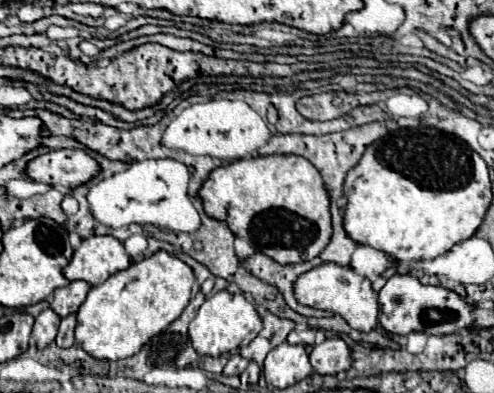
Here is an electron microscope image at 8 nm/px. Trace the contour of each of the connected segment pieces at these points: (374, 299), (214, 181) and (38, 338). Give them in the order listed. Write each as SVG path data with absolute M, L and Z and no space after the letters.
M324 262L322 266L314 266L314 270L300 274L298 282L294 282L294 296L304 306L340 314L354 330L370 332L378 324L378 294L372 290L370 280L334 262Z
M260 156L242 158L210 172L198 196L204 212L230 226L236 238L250 242L264 252L272 246L294 248L302 258L316 258L332 238L330 200L320 172L300 156Z
M52 308L42 310L40 316L36 318L34 328L32 328L32 338L40 350L54 342L56 332L58 332L58 322L60 322L60 316Z

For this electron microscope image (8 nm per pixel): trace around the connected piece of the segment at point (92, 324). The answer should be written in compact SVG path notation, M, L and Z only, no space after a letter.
M164 250L132 262L126 270L112 274L104 284L90 288L76 314L76 342L98 360L130 358L182 314L192 298L194 284L192 268Z

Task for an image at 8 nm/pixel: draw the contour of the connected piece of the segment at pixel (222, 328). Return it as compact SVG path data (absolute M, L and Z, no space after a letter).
M222 290L206 298L206 302L200 306L196 318L190 322L190 340L200 356L220 356L250 344L260 330L262 318L254 310L254 306L244 298L244 294L230 294L228 290Z

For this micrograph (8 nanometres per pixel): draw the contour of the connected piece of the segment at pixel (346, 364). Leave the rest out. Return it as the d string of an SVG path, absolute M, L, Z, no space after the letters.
M328 338L322 344L314 346L310 352L310 364L322 376L346 372L352 366L350 348L342 338Z

